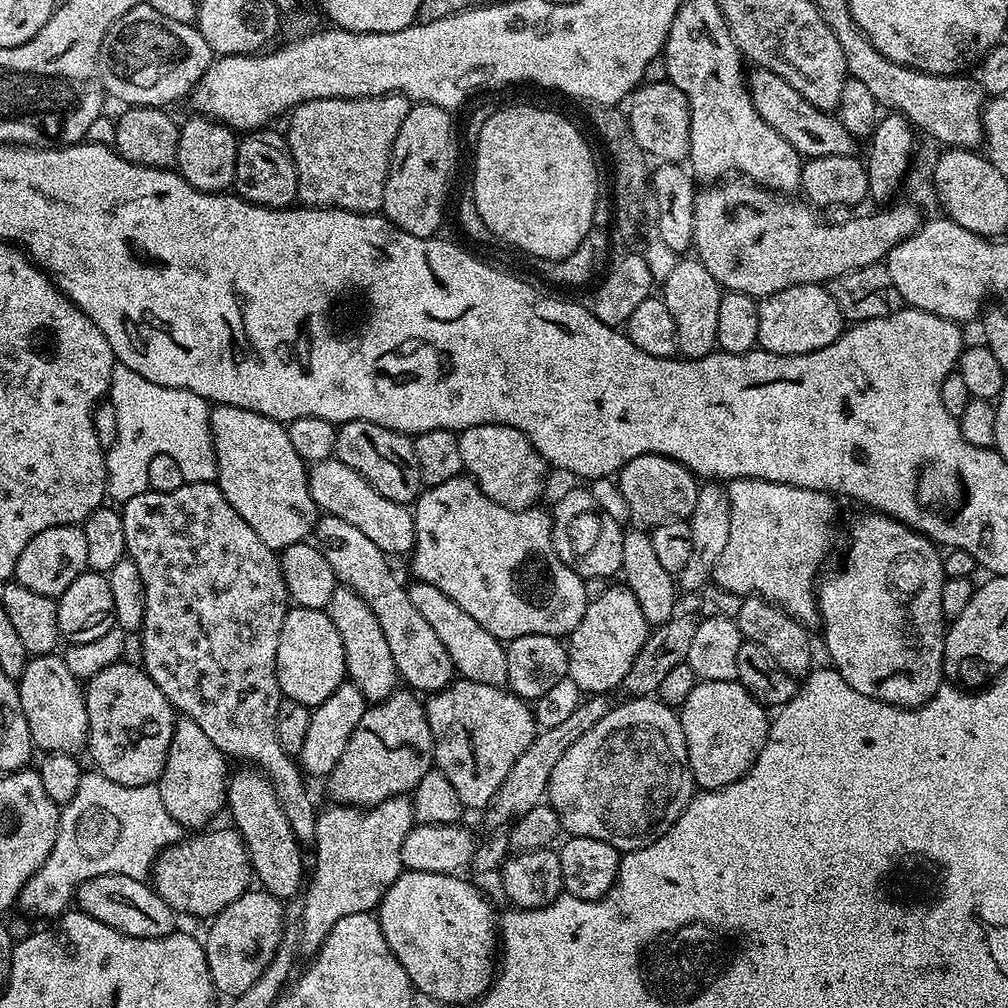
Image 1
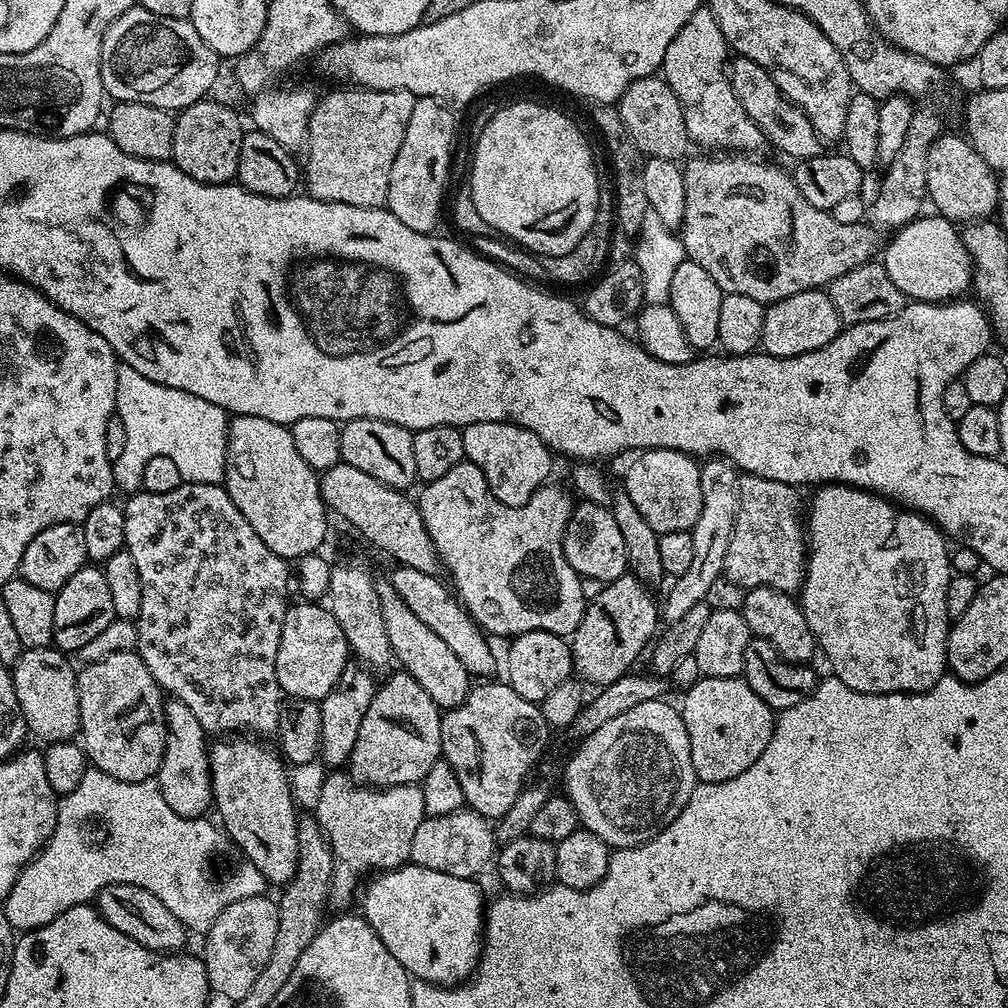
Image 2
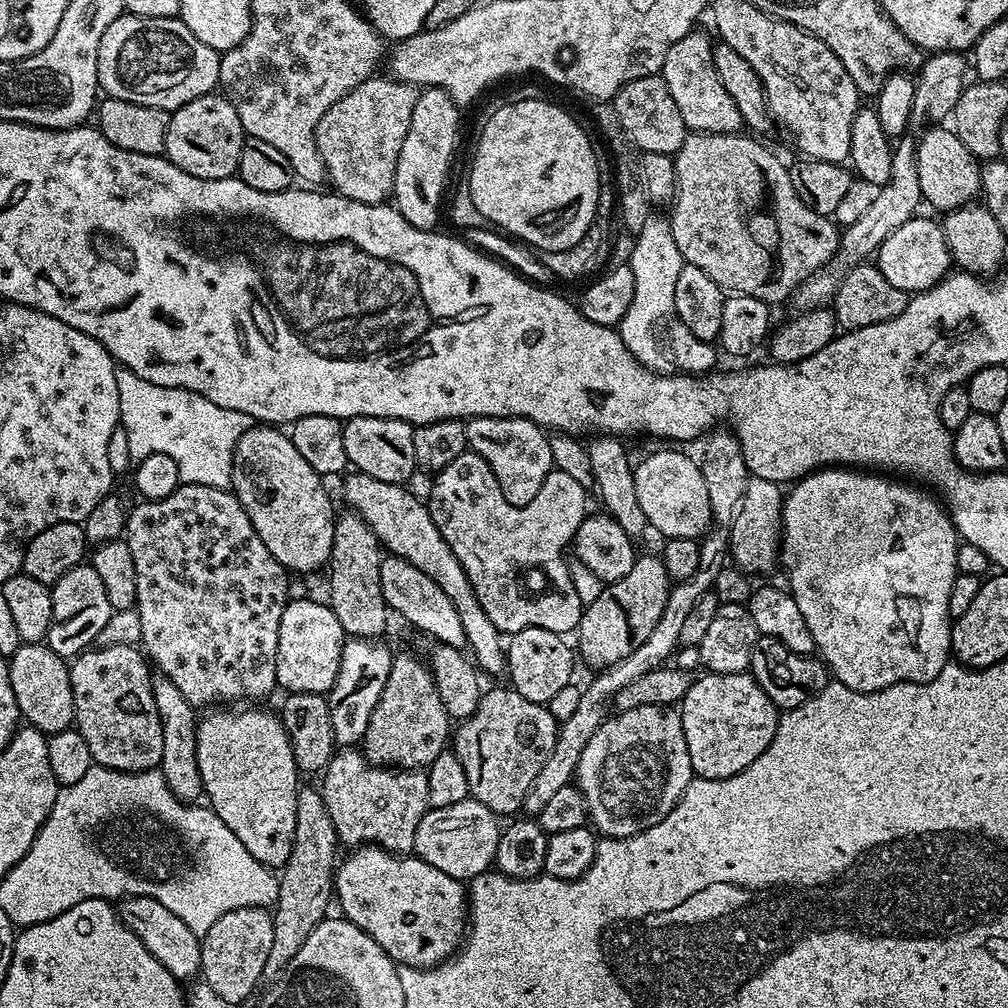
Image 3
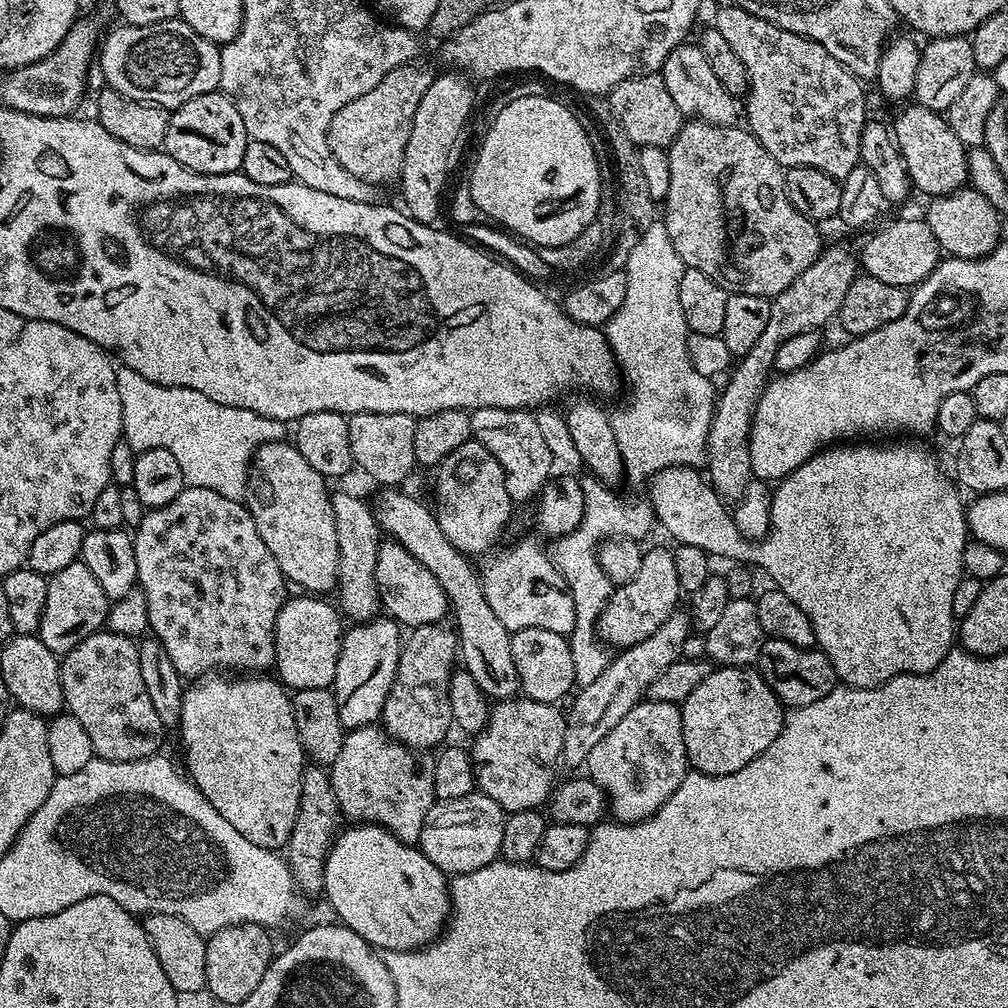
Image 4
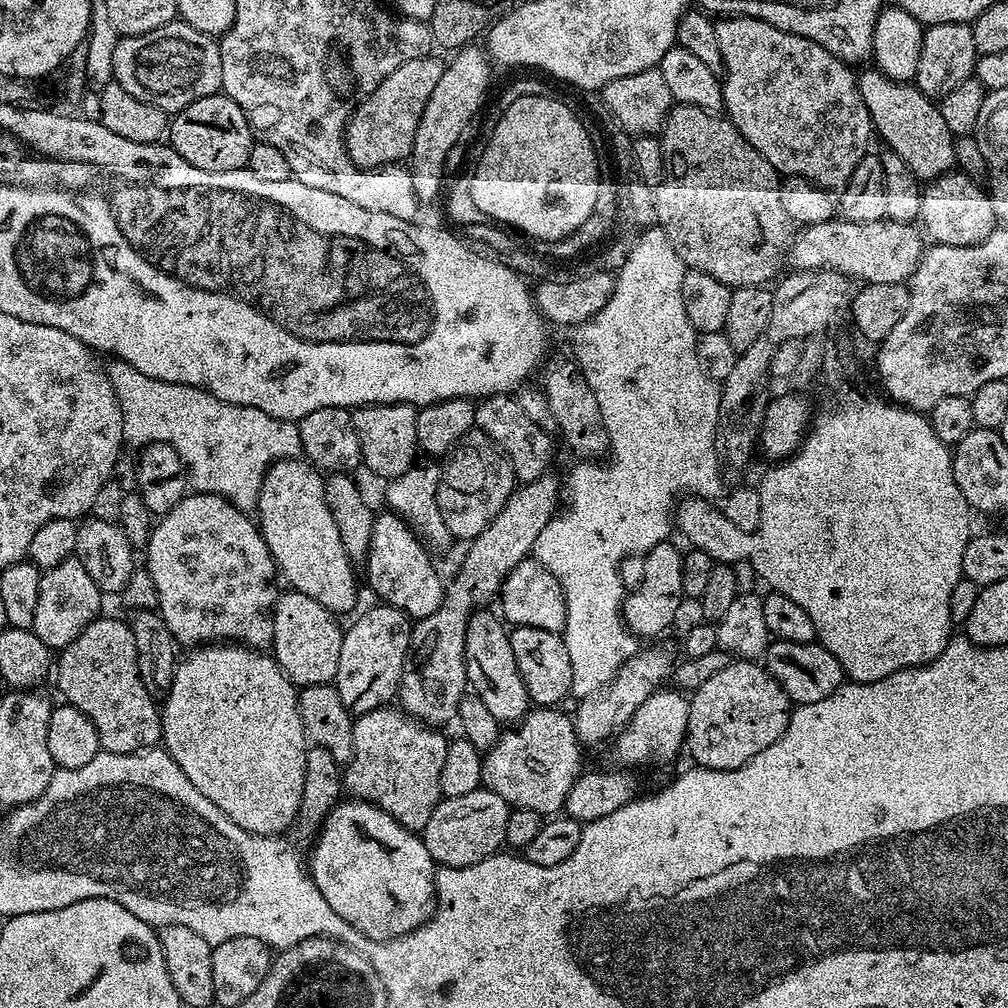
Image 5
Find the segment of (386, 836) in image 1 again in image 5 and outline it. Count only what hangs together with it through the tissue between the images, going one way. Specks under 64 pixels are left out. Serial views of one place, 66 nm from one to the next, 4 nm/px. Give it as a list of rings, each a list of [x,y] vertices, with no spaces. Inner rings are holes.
[[[381,706],[370,710],[365,716],[356,716],[352,721],[354,750],[351,760],[342,772],[343,791],[349,797],[377,804],[409,832],[423,833],[426,822],[430,822],[430,814],[434,814],[442,799],[442,762],[446,762],[446,750],[450,740],[440,732],[443,731],[407,715],[399,706]]]

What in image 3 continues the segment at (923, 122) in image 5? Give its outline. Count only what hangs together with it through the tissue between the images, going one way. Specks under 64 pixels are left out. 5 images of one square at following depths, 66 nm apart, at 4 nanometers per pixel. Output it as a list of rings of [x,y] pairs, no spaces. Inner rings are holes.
[[[929,126],[923,129],[916,140],[916,157],[918,186],[922,186],[922,200],[927,207],[929,204],[940,214],[947,214],[964,204],[973,203],[980,196],[981,161],[962,144],[951,127]]]

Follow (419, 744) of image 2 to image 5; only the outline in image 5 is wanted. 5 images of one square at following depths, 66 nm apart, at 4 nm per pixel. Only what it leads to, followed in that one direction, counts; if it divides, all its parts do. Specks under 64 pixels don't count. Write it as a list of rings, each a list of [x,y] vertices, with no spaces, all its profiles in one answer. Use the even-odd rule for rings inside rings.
[[[553,474],[539,476],[537,480],[521,483],[502,506],[502,510],[488,523],[486,530],[467,545],[468,553],[456,572],[456,577],[446,584],[442,606],[434,614],[415,621],[412,625],[412,642],[404,673],[400,679],[399,707],[429,726],[453,723],[456,711],[469,687],[464,661],[466,626],[472,613],[483,609],[497,599],[505,578],[523,560],[532,556],[532,548],[538,542],[538,534],[557,515],[556,503],[560,500],[562,480]]]

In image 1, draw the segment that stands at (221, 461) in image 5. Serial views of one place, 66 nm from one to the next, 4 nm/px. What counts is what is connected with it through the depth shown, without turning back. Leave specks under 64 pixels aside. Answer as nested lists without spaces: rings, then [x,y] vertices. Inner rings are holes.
[[[119,362],[113,363],[112,366],[112,381],[108,387],[107,399],[114,406],[114,414],[118,414],[118,438],[115,446],[106,452],[107,495],[111,499],[113,496],[117,502],[123,502],[130,498],[138,498],[138,494],[149,491],[150,458],[154,458],[154,454],[170,454],[174,462],[178,462],[185,484],[211,484],[215,481],[216,451],[208,421],[209,401],[185,388],[158,386],[158,382],[142,378],[142,374]]]

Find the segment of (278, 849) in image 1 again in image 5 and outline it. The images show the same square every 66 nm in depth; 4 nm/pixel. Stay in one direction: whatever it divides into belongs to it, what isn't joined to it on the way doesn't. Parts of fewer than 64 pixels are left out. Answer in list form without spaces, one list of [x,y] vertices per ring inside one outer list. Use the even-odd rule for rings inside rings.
[[[208,642],[203,646],[196,646],[191,649],[188,657],[181,659],[176,665],[176,673],[172,679],[172,685],[168,695],[163,697],[160,708],[160,730],[162,733],[162,744],[166,751],[182,766],[182,774],[218,806],[228,817],[242,830],[259,836],[279,836],[287,833],[296,823],[296,815],[302,802],[302,782],[306,770],[306,754],[310,747],[308,735],[304,733],[302,718],[298,710],[298,688],[292,683],[290,677],[280,669],[279,664],[267,651],[257,650],[235,642]]]

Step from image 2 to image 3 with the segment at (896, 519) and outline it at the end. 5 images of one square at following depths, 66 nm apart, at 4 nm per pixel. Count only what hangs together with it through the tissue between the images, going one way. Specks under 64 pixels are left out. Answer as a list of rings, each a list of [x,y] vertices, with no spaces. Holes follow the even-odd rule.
[[[843,466],[821,468],[809,472],[807,476],[801,476],[789,488],[792,489],[789,492],[787,489],[784,496],[784,509],[780,515],[782,535],[779,559],[782,561],[782,568],[784,564],[785,570],[788,571],[787,591],[792,593],[794,602],[798,602],[798,610],[802,618],[806,618],[806,627],[810,630],[810,634],[814,634],[816,652],[827,664],[835,683],[845,684],[847,688],[855,692],[877,692],[886,686],[908,682],[925,684],[938,678],[944,667],[950,663],[953,621],[948,615],[948,603],[950,602],[950,586],[954,586],[954,578],[958,574],[956,571],[958,537],[943,503],[931,491],[920,486],[913,486],[903,479],[893,478],[891,475],[881,474],[876,470]]]

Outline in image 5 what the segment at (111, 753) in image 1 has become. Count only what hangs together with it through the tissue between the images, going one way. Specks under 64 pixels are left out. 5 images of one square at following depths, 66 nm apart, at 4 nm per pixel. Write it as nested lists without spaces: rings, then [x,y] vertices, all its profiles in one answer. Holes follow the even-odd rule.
[[[97,618],[64,648],[54,660],[56,684],[67,703],[72,704],[98,730],[101,749],[114,754],[140,752],[159,745],[160,708],[157,701],[142,686],[138,674],[138,650],[134,650],[134,634],[127,623]]]

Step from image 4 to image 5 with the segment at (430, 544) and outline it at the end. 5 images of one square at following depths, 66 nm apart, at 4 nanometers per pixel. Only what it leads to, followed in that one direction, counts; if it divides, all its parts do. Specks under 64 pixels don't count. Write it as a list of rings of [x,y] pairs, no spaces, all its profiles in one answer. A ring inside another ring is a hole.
[[[492,610],[473,612],[466,626],[464,661],[468,683],[475,696],[486,702],[486,710],[490,710],[490,714],[494,714],[496,720],[519,722],[530,711],[526,682],[518,670],[514,646],[510,646],[510,632],[505,621],[497,613],[496,617],[494,613],[488,611]]]

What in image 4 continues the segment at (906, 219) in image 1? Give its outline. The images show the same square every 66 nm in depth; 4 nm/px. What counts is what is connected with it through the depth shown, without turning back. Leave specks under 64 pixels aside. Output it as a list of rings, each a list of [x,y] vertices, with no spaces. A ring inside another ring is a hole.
[[[689,119],[666,150],[670,162],[670,186],[664,195],[662,223],[678,250],[685,268],[702,270],[729,293],[774,297],[782,294],[806,266],[816,261],[822,251],[817,221],[806,218],[786,198],[784,169],[744,126],[707,124]]]

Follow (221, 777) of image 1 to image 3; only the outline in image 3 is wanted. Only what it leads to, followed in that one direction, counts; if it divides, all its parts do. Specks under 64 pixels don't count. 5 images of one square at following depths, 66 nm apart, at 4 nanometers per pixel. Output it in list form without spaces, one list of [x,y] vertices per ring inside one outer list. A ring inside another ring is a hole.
[[[157,671],[151,673],[151,678],[154,706],[158,706],[158,718],[162,722],[162,759],[158,771],[166,778],[166,786],[170,786],[176,799],[185,802],[199,801],[204,787],[196,761],[197,709],[190,702],[186,702],[182,690],[178,690],[178,686],[170,682],[170,678]]]

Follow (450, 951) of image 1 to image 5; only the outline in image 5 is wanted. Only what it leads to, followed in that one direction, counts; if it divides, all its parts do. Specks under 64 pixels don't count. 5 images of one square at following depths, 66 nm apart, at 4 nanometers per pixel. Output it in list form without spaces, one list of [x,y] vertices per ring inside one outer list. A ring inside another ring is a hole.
[[[355,798],[341,799],[340,803],[336,804],[334,810],[330,810],[330,814],[324,819],[312,846],[310,875],[313,882],[318,886],[322,898],[326,898],[327,904],[330,905],[330,910],[334,910],[334,914],[338,914],[338,918],[342,918],[350,926],[354,926],[354,930],[358,930],[368,940],[397,940],[402,934],[410,934],[418,926],[428,923],[429,918],[436,913],[437,865],[432,859],[430,850],[426,850],[423,839],[417,833],[409,832],[408,829],[400,825],[394,818],[390,818],[390,814],[382,811],[377,804],[370,804],[366,800]]]

